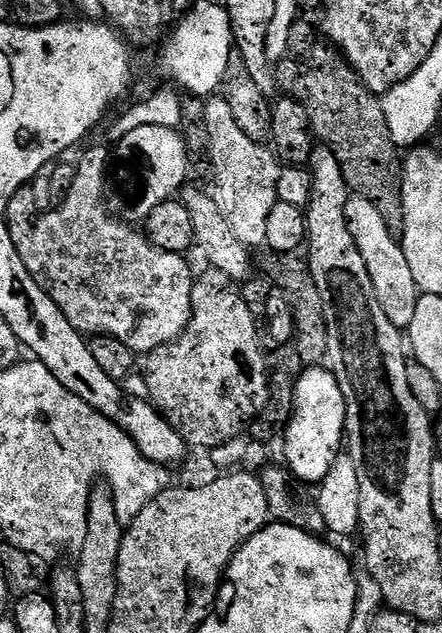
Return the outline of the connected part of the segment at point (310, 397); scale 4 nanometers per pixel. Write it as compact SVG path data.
M321 365L302 370L291 408L289 432L283 435L286 464L302 483L320 484L343 451L345 439L345 394L337 376Z

